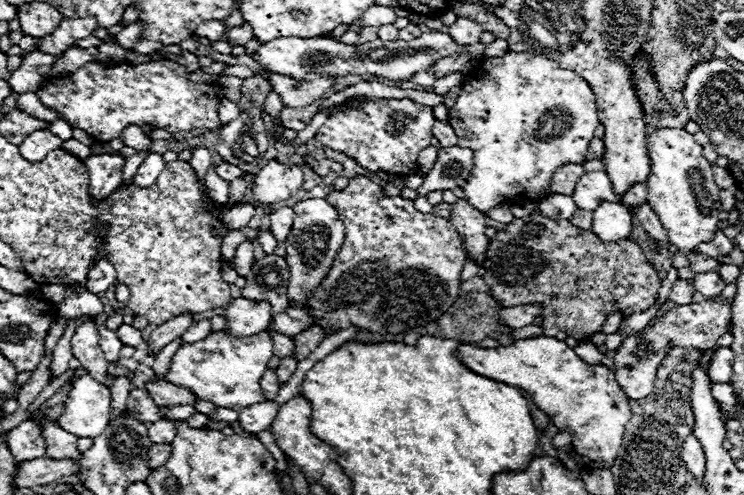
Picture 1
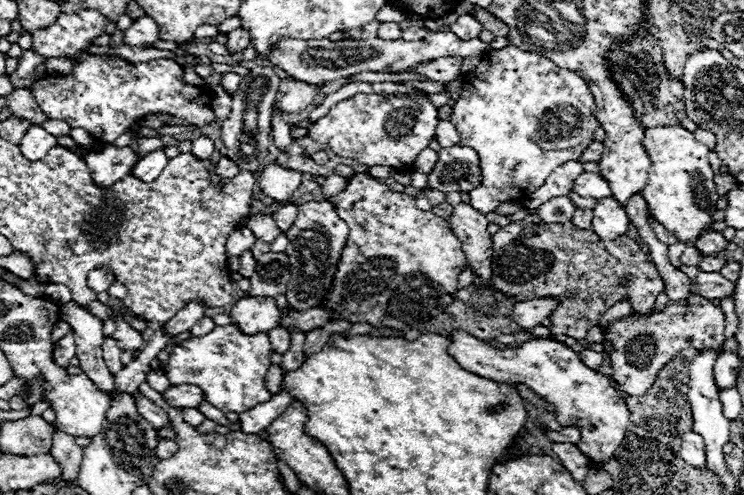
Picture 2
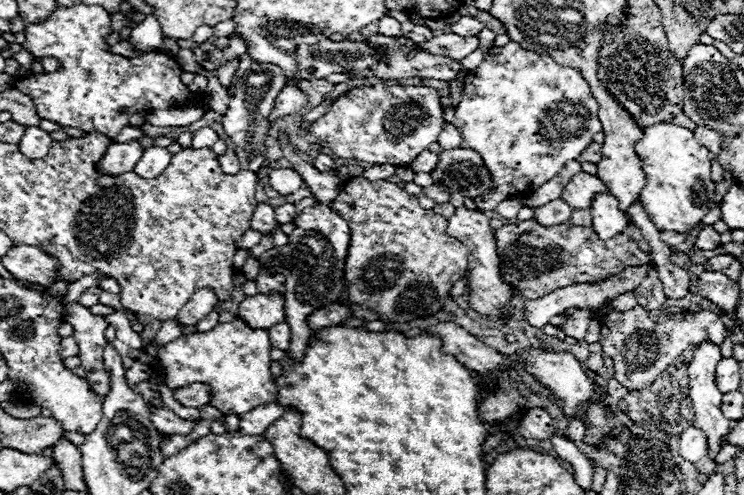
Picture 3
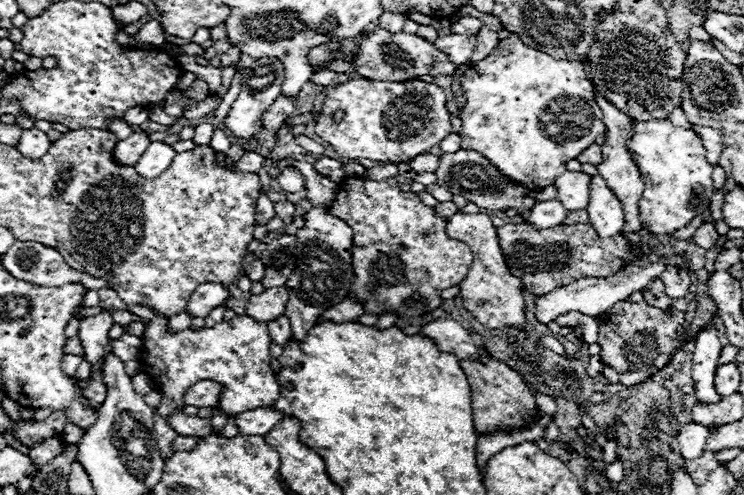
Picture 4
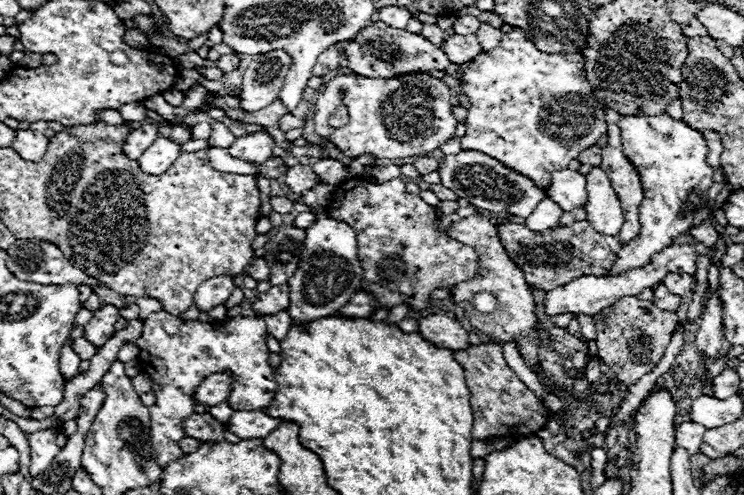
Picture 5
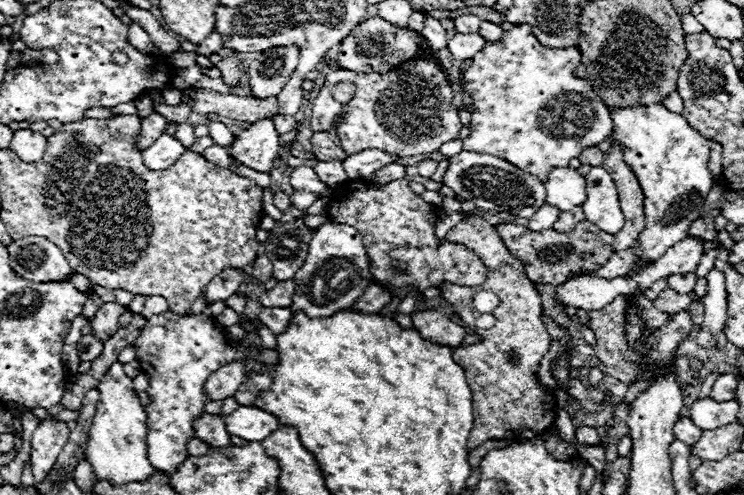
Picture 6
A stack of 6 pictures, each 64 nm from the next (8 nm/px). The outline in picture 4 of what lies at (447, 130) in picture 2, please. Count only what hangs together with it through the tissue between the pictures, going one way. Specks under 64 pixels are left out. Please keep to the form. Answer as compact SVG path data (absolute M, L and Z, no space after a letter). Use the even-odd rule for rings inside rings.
M450 132L450 134L440 142L440 150L444 150L444 152L456 152L456 150L460 150L460 142L462 142L460 134Z

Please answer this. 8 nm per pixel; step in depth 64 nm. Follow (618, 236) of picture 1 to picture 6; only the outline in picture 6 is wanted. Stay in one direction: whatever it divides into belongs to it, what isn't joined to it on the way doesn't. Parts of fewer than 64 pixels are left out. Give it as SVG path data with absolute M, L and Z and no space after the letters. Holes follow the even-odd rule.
M592 166L586 174L586 186L588 198L586 204L582 204L586 220L596 224L602 232L620 232L624 226L624 214L620 212L618 190L610 174L602 166Z

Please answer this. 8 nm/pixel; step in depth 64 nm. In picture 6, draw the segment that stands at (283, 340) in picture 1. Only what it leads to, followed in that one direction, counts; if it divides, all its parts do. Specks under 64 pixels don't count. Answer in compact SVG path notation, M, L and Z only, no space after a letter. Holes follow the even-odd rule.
M262 308L258 314L258 320L272 330L272 334L282 334L288 328L288 322L292 320L290 308Z

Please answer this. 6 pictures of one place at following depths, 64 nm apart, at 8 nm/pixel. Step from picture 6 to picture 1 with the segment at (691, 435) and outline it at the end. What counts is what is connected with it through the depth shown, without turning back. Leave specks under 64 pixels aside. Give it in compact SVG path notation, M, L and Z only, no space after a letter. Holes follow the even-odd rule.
M688 436L686 442L682 444L682 452L680 452L680 458L684 460L686 468L696 476L696 478L702 478L704 476L704 450L702 450L702 444L694 438L694 436Z

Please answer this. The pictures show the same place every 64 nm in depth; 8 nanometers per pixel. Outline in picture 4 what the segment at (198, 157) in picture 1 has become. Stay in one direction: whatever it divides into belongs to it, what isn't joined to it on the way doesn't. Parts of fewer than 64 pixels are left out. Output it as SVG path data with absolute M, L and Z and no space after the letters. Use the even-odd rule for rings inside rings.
M200 124L200 126L196 126L194 128L194 144L198 146L198 144L210 144L210 140L212 140L212 134L214 134L214 128L210 126L210 124Z

